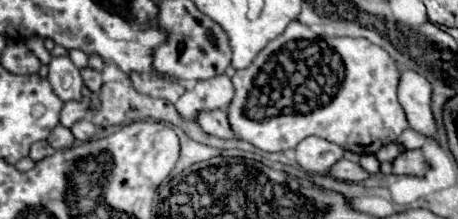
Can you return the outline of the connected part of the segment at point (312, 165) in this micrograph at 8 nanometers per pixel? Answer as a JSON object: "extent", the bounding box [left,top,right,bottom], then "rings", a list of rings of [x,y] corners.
{"extent":[294,137,344,173],"rings":[[[306,137],[296,145],[294,153],[296,153],[298,165],[304,171],[308,171],[308,173],[328,173],[330,165],[334,165],[334,161],[342,159],[344,149],[322,139],[322,137]]]}

